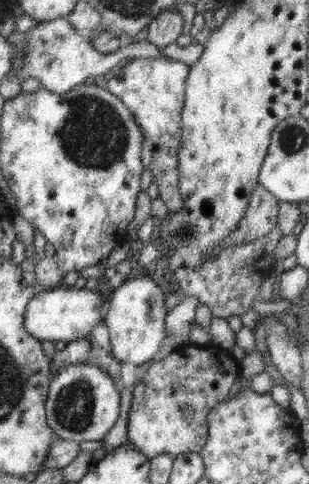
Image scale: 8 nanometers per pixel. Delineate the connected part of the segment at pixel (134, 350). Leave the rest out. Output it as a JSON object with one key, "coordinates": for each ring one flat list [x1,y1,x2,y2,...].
{"coordinates":[[149,276,129,278,119,286,114,286,104,310,104,325,107,326,111,341,111,354,116,360,131,363,137,368,151,362,166,335,165,290]]}

